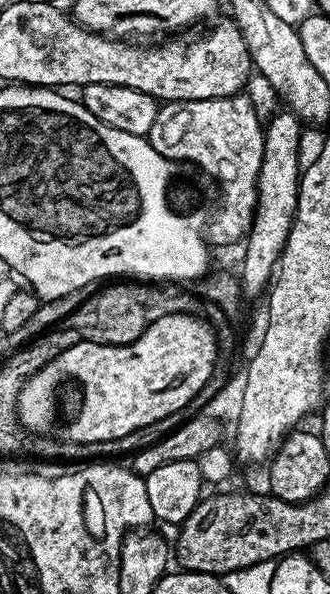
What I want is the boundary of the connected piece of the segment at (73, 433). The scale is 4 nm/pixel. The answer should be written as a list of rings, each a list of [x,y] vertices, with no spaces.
[[[193,314],[160,316],[129,346],[80,342],[31,376],[19,391],[22,426],[34,434],[76,441],[107,442],[187,409],[219,364],[215,327]]]

